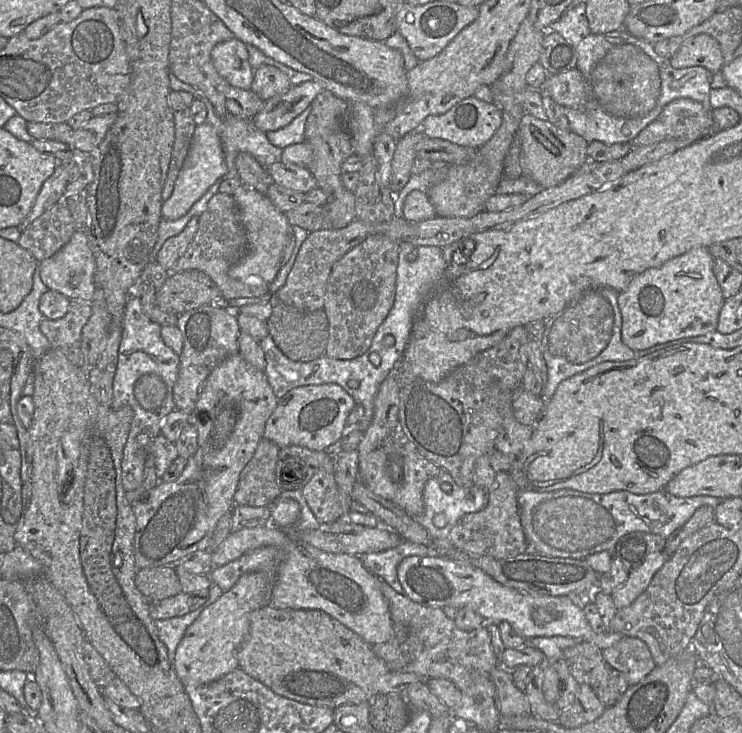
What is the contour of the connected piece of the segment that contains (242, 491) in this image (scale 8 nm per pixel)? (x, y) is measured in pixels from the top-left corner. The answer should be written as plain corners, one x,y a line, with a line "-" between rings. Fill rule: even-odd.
262,438
251,460
243,468
236,492
235,505
263,507
280,497
275,469
280,448
272,441

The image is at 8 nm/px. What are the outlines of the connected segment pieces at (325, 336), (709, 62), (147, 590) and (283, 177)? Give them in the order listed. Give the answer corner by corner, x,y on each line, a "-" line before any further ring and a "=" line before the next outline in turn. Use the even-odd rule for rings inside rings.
276,301
273,311
267,320
270,336
282,353
295,362
311,362
325,354
329,339
329,322
324,308
305,313
298,309
=
697,34
684,41
672,56
670,64
675,69
701,66
711,75
725,65
720,44
708,34
=
175,565
140,569
137,571
135,584
150,602
167,599
182,592
=
276,162
268,167
273,181
285,188
307,193
317,188
318,183
308,167

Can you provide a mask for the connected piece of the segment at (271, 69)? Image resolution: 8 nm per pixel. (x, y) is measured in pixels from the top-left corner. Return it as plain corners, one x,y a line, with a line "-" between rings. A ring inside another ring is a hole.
263,65
255,70
250,90
265,101
286,93
291,86
287,74
274,66

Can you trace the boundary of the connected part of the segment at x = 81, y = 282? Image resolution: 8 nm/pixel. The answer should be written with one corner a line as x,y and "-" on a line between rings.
85,229
77,230
61,250
39,263
42,282
49,290
59,292
70,300
81,300
86,303
91,303
97,292
94,282
95,267
95,259

